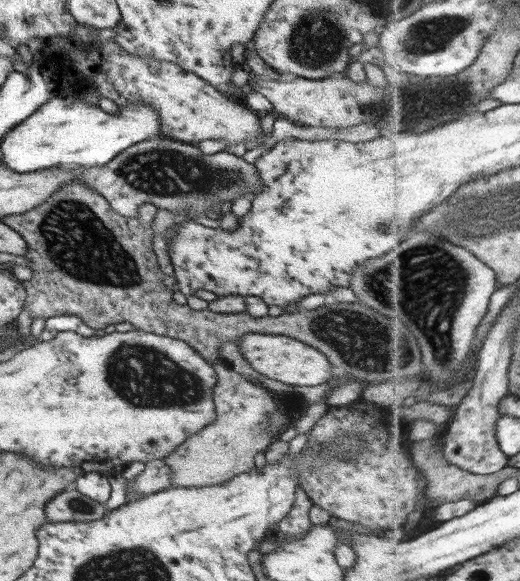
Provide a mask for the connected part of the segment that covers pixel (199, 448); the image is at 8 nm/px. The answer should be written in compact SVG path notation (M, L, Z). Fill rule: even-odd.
M214 362L213 368L218 376L213 389L216 419L162 459L172 470L172 488L215 486L250 471L255 467L255 455L266 451L274 441L272 437L277 437L267 423L269 413L276 410L273 393L256 380L238 374L226 363Z

